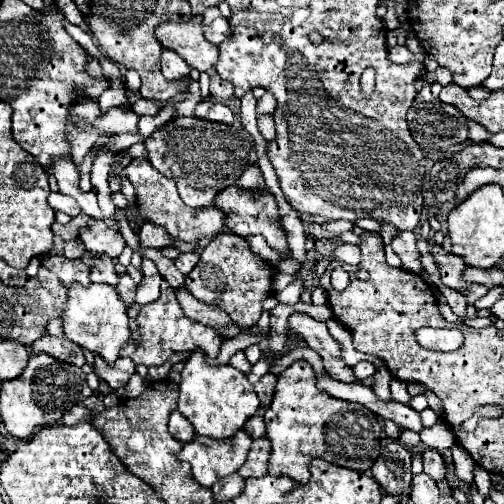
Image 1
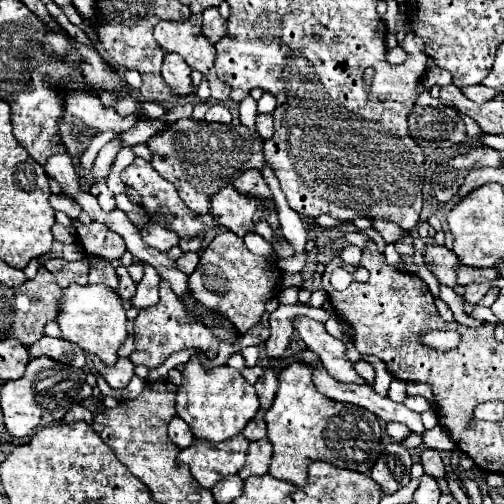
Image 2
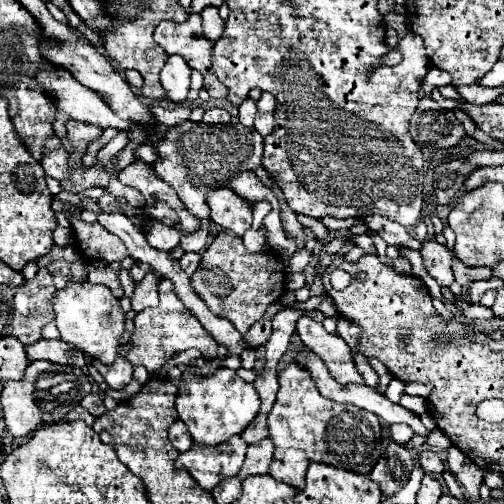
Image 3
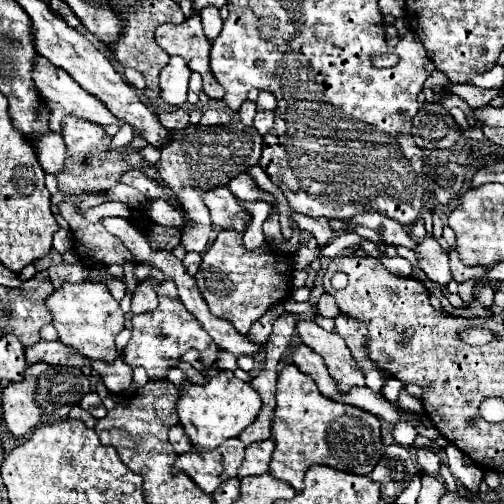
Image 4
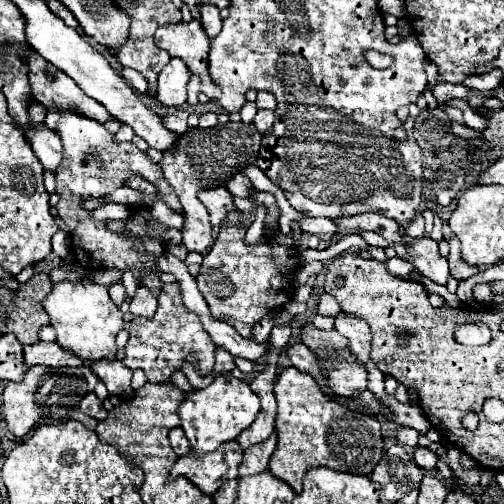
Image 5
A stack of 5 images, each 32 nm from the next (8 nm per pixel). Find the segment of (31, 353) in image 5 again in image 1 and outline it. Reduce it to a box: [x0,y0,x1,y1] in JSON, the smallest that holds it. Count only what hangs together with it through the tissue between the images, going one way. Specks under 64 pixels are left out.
[30,336,84,366]

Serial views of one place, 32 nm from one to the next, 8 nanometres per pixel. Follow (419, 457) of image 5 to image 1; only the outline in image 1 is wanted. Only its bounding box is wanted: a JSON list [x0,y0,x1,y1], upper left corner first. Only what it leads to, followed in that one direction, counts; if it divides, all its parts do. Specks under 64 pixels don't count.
[422,450,446,482]

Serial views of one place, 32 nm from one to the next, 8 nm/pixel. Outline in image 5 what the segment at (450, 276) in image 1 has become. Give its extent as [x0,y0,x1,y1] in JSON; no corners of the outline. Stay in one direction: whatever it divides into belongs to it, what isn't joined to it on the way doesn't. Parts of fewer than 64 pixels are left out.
[406,238,450,284]

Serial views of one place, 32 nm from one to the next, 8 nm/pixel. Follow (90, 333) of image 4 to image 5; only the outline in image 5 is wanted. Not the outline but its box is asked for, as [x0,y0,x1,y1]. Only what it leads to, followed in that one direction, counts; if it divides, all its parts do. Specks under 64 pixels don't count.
[42,278,124,362]

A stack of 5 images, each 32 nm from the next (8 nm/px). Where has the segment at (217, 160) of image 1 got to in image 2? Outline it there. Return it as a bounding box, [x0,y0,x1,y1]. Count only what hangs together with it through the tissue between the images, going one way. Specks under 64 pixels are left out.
[148,118,262,214]

